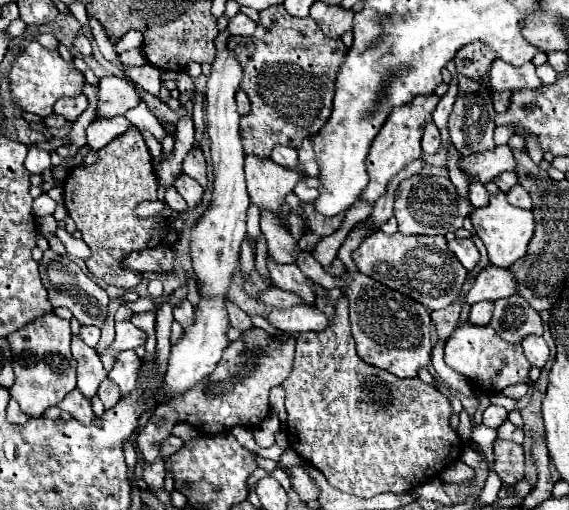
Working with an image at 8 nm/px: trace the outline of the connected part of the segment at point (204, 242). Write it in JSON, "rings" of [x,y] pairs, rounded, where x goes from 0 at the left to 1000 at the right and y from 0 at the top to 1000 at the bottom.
{"rings":[[[394,98],[380,106],[373,122],[373,145],[366,149],[366,180],[362,180],[362,239],[366,239],[366,271],[376,318],[376,376],[366,412],[337,447],[334,459],[334,502],[341,518],[341,533],[348,541],[351,561],[351,600],[344,604],[341,635],[323,647],[320,667],[302,678],[302,694],[295,706],[295,729],[288,737],[299,780],[327,773],[344,757],[344,749],[366,741],[380,722],[390,686],[401,678],[397,643],[401,616],[394,604],[397,573],[408,549],[408,537],[418,522],[422,478],[432,463],[432,412],[439,404],[432,357],[429,357],[429,294],[418,259],[422,224],[415,216],[411,184],[418,180],[418,165],[425,153],[422,122],[408,102]]]}

